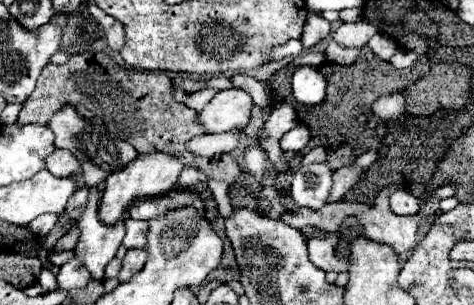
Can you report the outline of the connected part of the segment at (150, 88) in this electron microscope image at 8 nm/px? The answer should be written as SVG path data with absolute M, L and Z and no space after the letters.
M86 52L86 56L74 56L66 64L48 64L42 74L38 76L34 92L22 104L18 114L18 124L42 124L46 126L48 120L58 112L64 104L76 108L78 116L82 118L102 118L104 126L120 136L122 140L130 142L138 154L150 152L164 152L168 156L178 158L184 166L194 166L202 170L208 178L226 180L230 186L236 184L244 170L230 154L222 154L216 158L198 158L186 152L184 142L196 134L202 134L202 128L194 124L196 112L188 106L180 104L172 96L172 80L166 74L152 74L144 70L134 70L126 64L118 64L106 52Z

